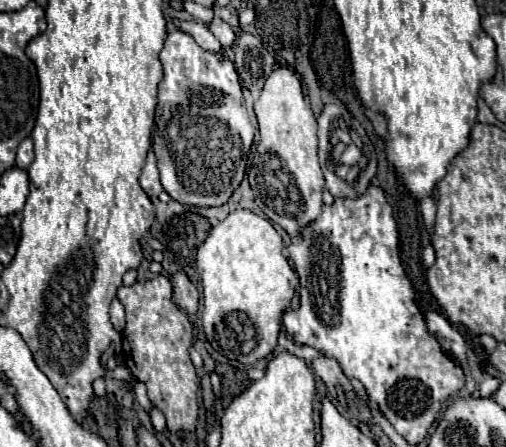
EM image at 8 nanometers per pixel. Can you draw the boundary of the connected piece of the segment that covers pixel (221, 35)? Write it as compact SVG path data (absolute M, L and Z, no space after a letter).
M214 19L210 25L210 31L216 35L216 39L222 43L224 49L232 47L236 41L236 31L228 23L224 23L222 19Z

